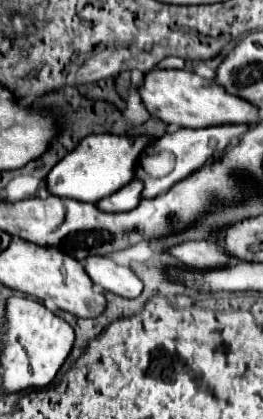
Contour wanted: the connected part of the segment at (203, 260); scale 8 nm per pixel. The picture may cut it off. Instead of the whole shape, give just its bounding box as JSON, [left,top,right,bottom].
[167,241,235,269]

